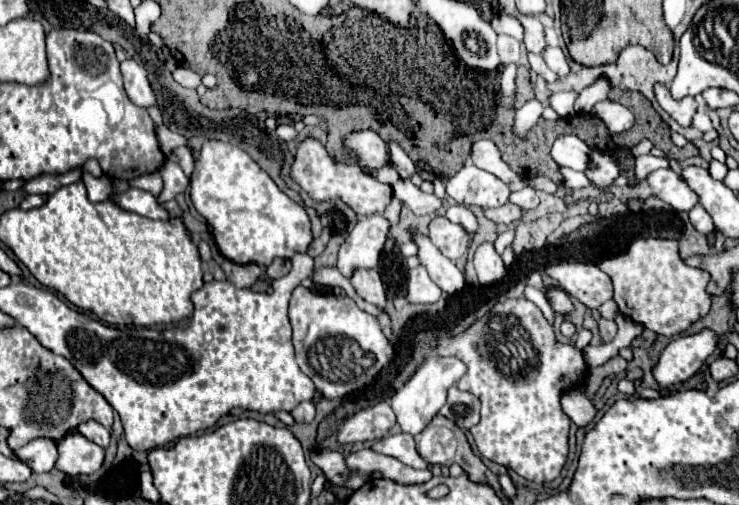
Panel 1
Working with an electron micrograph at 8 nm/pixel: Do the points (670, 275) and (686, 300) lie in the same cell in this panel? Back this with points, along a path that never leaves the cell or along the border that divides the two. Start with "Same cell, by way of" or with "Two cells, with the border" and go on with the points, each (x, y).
Same cell, by way of (689, 292)

